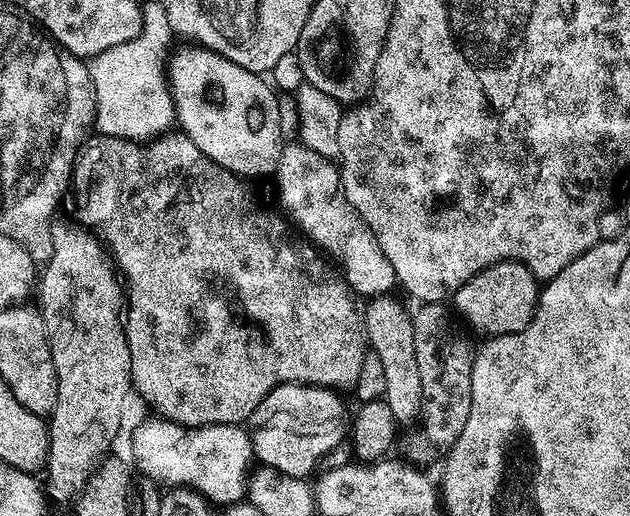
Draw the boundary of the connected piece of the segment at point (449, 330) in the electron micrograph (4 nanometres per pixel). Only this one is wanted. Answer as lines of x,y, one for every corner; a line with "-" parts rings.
428,302
418,307
413,314
415,329
413,342
416,344
418,375
421,380
420,404
417,411
419,431
402,435
401,442
407,445
407,454
412,463
431,462
435,457
451,449
451,445
461,436
465,420
469,416
471,403
471,364
473,346
459,335
455,327
452,311
442,302

